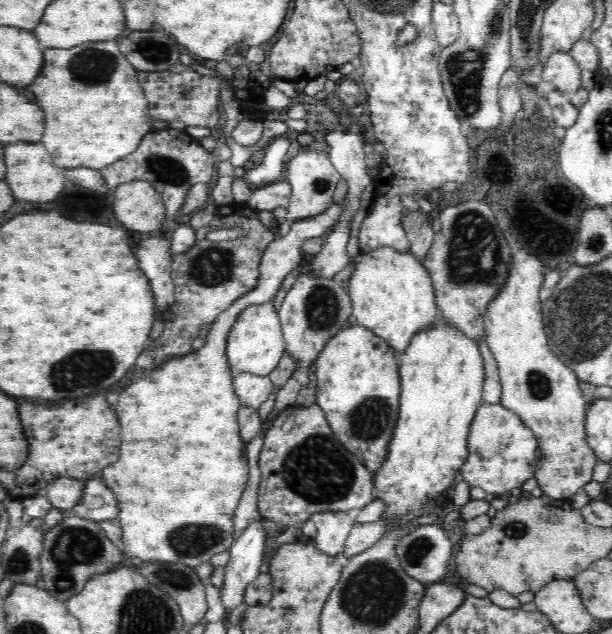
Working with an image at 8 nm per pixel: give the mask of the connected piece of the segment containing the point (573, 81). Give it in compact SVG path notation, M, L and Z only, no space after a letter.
M567 52L551 53L538 74L543 81L551 82L555 91L570 94L582 88L582 69Z

